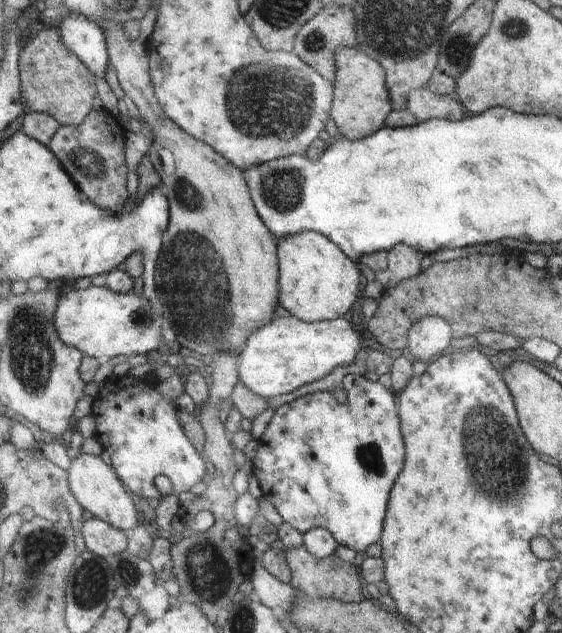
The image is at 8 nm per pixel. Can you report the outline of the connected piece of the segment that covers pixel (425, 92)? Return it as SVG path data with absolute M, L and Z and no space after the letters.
M426 87L411 90L405 105L419 123L430 119L462 120L467 115L453 95L437 95Z

